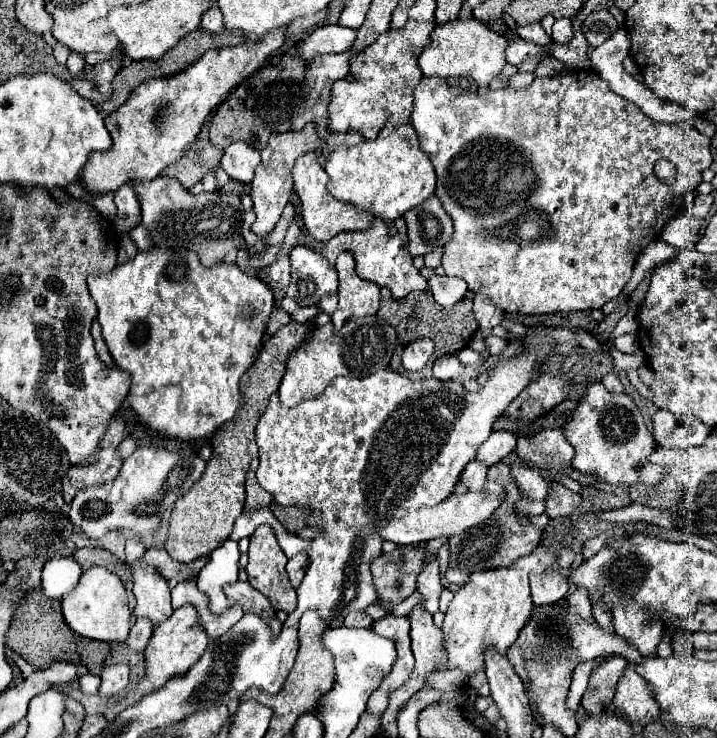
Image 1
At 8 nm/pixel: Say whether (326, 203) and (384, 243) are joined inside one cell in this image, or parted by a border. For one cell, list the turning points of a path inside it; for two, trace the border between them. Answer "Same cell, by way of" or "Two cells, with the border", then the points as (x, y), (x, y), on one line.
Two cells, with the border (310, 236), (324, 243), (340, 232), (366, 231), (373, 224), (375, 217)

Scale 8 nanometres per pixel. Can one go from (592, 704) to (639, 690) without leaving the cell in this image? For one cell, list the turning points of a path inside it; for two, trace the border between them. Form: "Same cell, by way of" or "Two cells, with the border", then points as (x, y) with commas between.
Two cells, with the border (612, 708), (617, 683), (619, 682), (619, 679), (621, 679), (621, 677), (624, 675), (624, 672), (626, 671), (626, 668), (628, 667), (629, 663)

